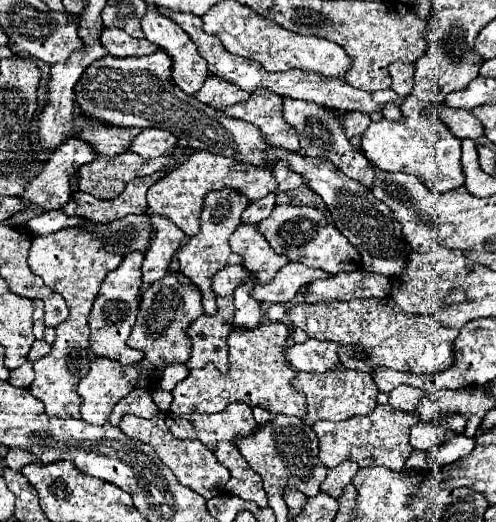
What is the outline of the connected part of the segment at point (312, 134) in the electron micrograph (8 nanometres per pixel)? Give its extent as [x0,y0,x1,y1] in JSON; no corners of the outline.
[283,99,373,187]

